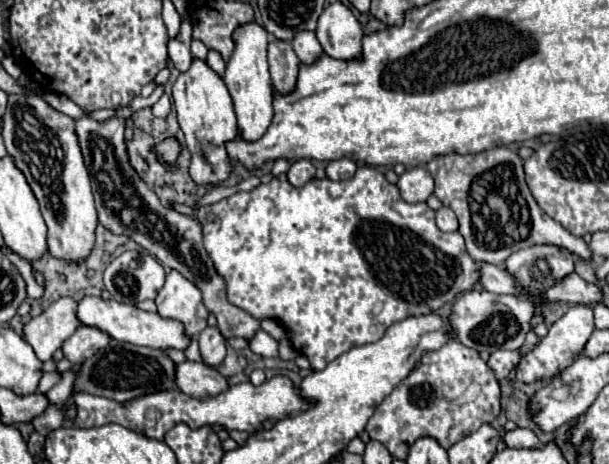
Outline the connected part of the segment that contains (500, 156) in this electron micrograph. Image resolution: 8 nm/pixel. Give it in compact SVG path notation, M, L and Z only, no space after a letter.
M508 147L468 155L438 155L426 169L436 181L434 195L456 213L460 223L458 233L464 237L468 255L476 263L502 265L514 251L532 245L556 245L584 261L592 259L592 251L582 237L574 237L538 207L524 181L522 159Z

